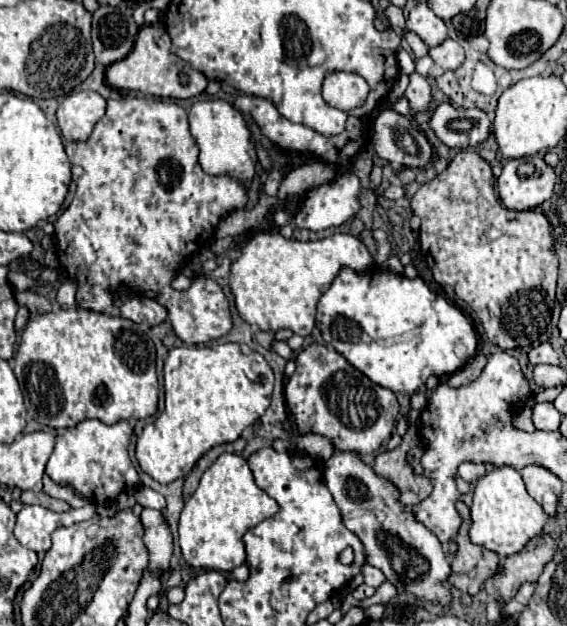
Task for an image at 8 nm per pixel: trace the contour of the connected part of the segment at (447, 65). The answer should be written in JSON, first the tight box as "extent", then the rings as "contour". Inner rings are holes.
{"extent":[429,39,465,69],"contour":[[[447,39],[443,41],[443,45],[435,47],[435,49],[429,49],[429,55],[433,57],[433,61],[441,67],[441,69],[457,69],[459,65],[463,65],[465,61],[465,53],[463,53],[463,47],[453,41],[453,39]]]}

